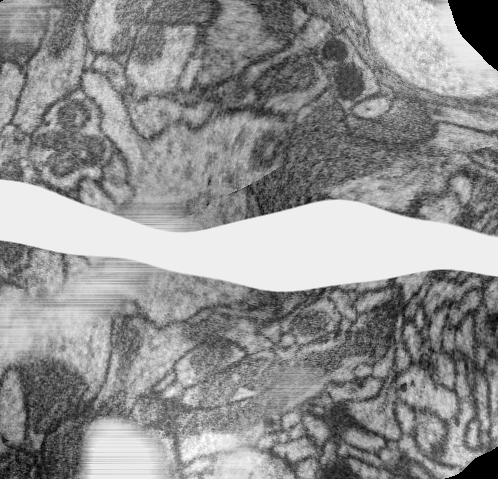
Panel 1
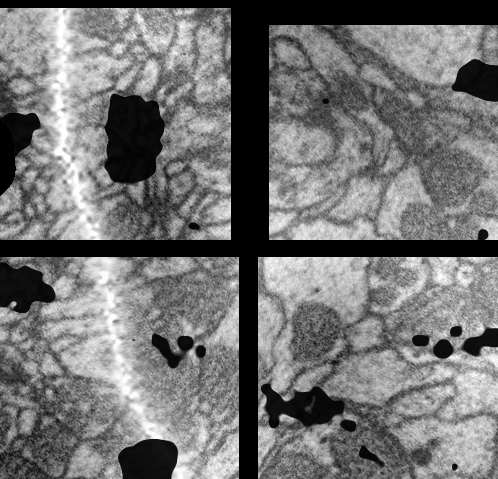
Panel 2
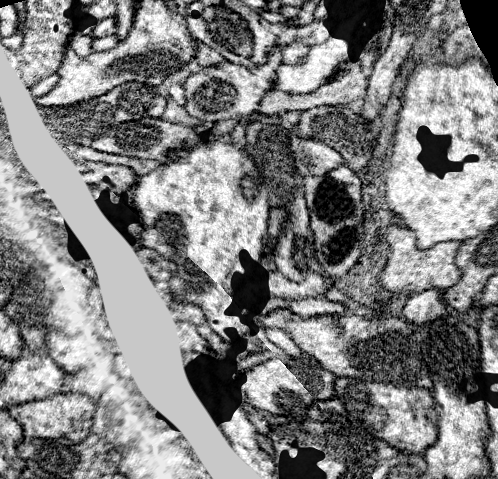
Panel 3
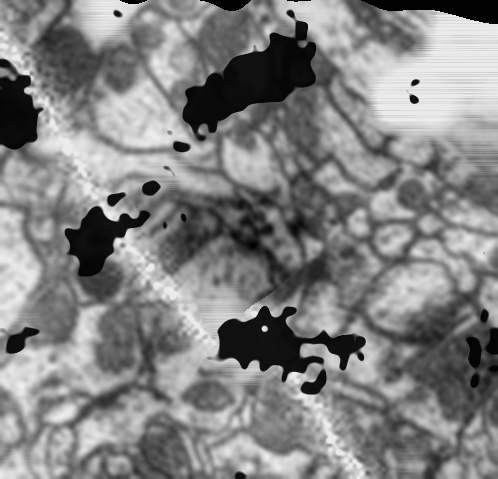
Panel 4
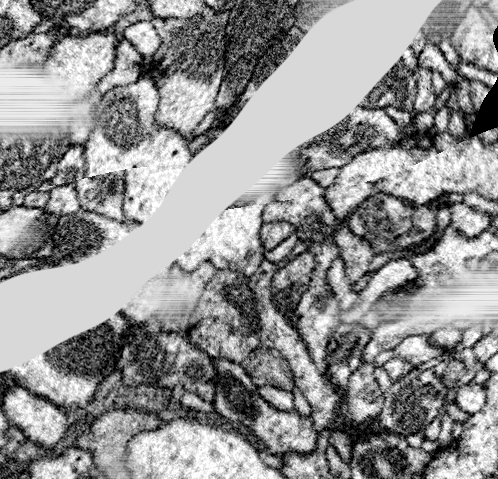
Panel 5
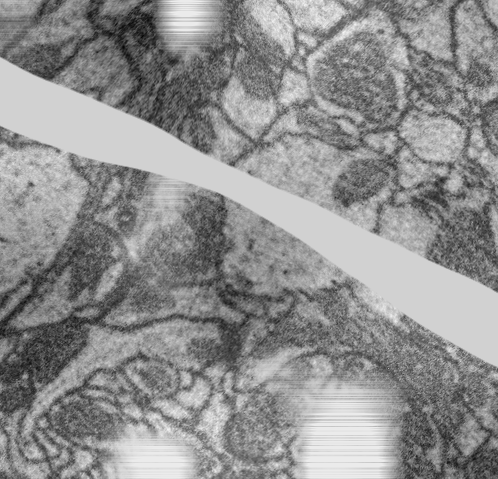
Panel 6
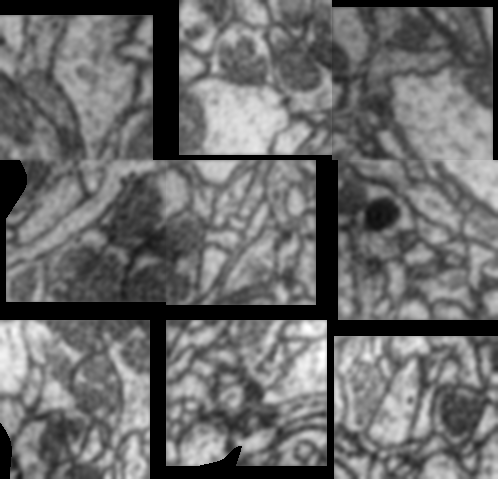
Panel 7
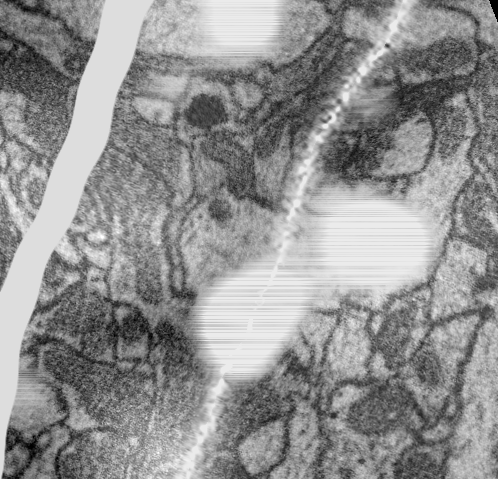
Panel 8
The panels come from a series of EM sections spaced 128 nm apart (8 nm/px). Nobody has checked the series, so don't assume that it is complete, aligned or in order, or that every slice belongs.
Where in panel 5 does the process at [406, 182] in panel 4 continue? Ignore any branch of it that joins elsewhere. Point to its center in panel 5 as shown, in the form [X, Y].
[6, 152]

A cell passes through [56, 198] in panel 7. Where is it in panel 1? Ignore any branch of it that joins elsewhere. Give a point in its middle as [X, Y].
[10, 413]

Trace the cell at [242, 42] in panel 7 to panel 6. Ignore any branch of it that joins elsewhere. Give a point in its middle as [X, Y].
[309, 120]

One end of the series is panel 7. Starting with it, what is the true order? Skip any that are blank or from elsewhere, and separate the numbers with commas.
7, 2, 5, 6, 8, 1, 3, 4

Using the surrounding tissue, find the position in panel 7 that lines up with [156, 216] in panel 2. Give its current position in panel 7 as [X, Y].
[257, 267]

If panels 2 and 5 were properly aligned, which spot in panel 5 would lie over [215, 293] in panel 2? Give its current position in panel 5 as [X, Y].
[214, 129]

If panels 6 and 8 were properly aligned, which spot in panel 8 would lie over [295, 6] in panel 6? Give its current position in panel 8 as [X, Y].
[435, 162]

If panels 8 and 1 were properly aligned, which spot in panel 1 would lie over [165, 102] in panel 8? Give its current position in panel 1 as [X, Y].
[369, 93]

